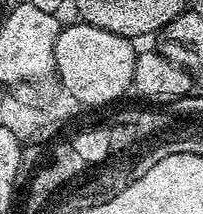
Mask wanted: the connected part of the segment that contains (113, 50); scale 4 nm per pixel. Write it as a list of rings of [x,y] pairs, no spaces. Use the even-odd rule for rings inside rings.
[[[74,21],[73,24],[62,26],[55,41],[55,53],[53,65],[55,75],[61,78],[60,86],[64,91],[73,91],[77,99],[89,99],[89,103],[97,103],[101,106],[101,99],[109,99],[113,104],[120,100],[120,95],[127,92],[133,85],[133,70],[137,60],[137,51],[130,40],[119,37],[115,33],[107,33],[107,29],[99,29],[90,23]]]

